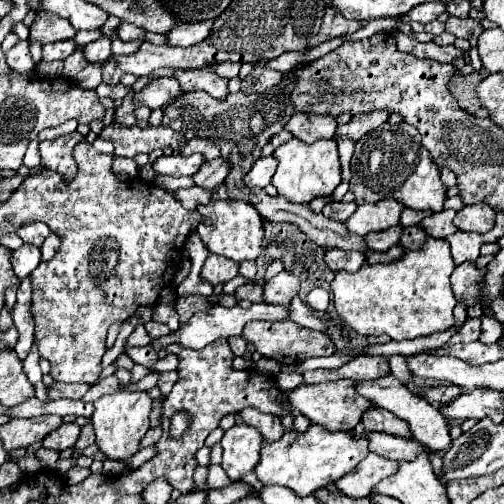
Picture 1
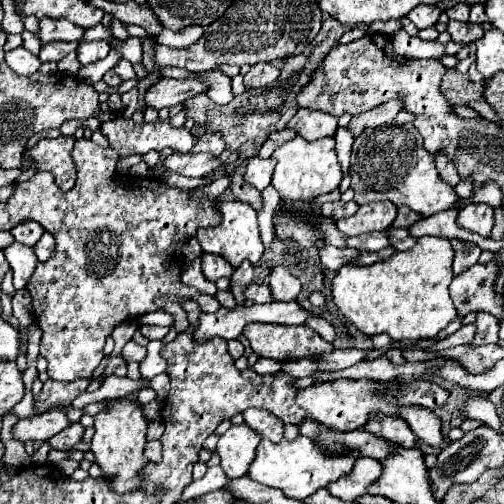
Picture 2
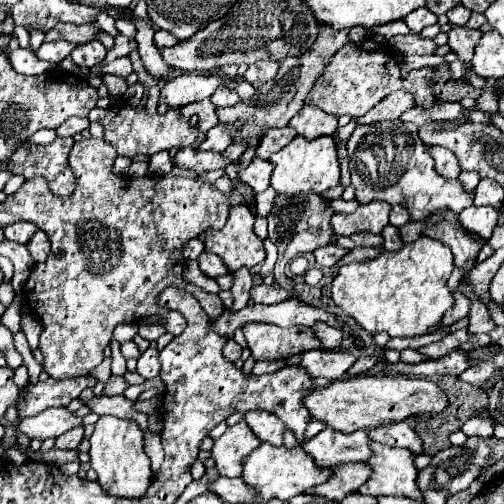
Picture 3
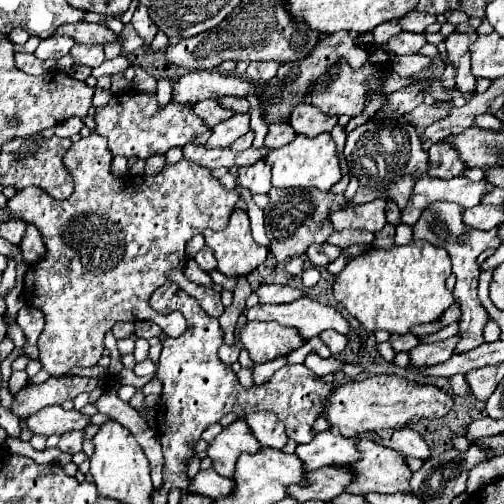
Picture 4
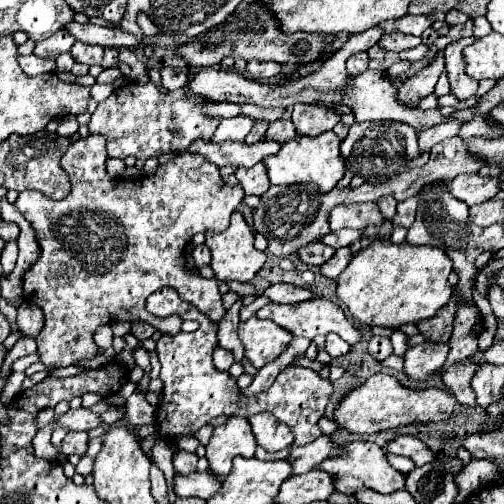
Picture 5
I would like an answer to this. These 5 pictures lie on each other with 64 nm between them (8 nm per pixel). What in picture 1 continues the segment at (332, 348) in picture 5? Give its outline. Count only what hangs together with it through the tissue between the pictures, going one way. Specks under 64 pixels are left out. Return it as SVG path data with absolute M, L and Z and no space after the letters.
M294 296L294 298L290 300L290 320L294 320L294 322L300 324L300 326L308 326L308 328L312 328L312 330L326 332L324 322L322 322L320 318L316 318L316 316L312 314L312 310L310 310L298 296Z

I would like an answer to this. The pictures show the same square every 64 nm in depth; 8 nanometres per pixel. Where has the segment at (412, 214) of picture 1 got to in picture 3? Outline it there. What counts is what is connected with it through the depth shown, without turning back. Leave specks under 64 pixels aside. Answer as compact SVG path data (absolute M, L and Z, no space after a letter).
M392 206L392 216L390 216L390 224L400 228L404 224L410 222L410 216L408 216L408 208L406 206Z

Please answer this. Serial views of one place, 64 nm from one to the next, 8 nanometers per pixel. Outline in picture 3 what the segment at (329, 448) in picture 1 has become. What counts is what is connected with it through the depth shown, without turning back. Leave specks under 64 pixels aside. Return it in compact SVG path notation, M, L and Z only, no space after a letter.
M262 442L252 452L252 456L244 460L244 480L252 484L264 496L264 500L270 500L272 496L280 500L290 500L298 494L308 492L310 488L324 484L326 480L330 480L330 476L332 476L332 470L316 464L314 458L302 448L302 442L290 450L286 446L272 446L268 442Z

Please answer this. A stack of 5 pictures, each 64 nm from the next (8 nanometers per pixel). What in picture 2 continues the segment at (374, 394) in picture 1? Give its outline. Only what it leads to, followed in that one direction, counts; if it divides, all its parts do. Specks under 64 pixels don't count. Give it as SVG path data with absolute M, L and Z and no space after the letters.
M402 406L400 408L400 418L404 418L416 438L428 446L442 446L444 436L442 436L442 420L430 410L422 406Z

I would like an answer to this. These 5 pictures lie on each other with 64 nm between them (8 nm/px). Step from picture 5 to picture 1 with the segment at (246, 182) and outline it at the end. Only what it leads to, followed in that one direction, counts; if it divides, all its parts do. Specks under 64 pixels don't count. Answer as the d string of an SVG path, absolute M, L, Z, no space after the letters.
M268 156L268 158L260 158L254 162L252 170L246 174L246 182L250 186L258 186L258 188L264 188L270 184L274 172L276 172L276 160L274 156Z

